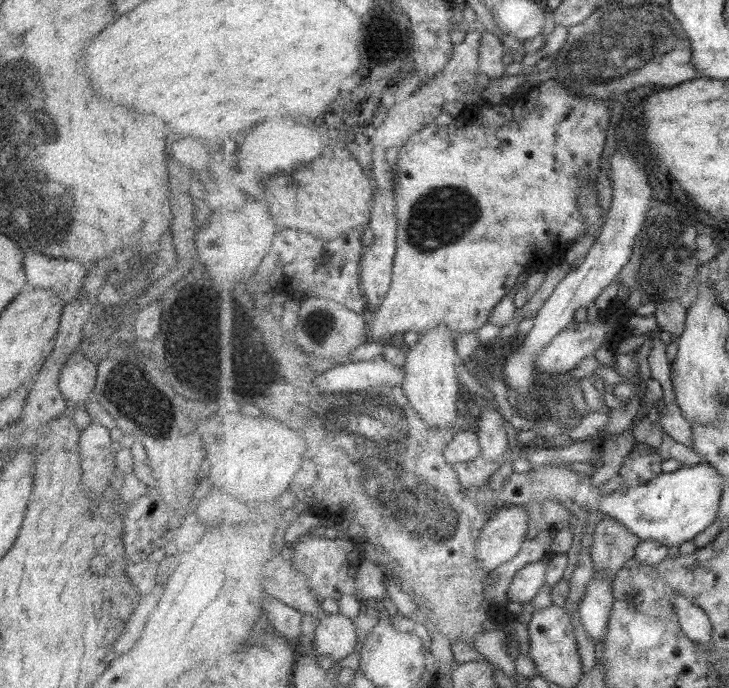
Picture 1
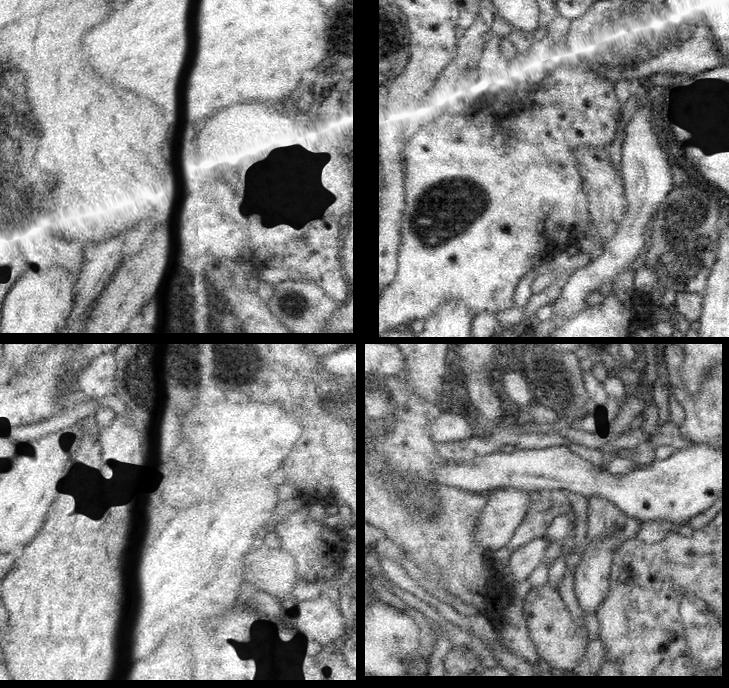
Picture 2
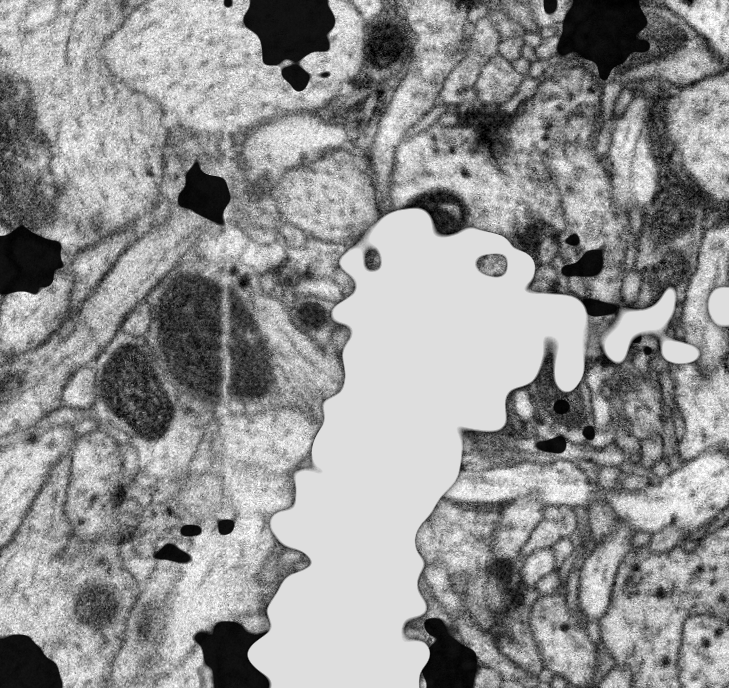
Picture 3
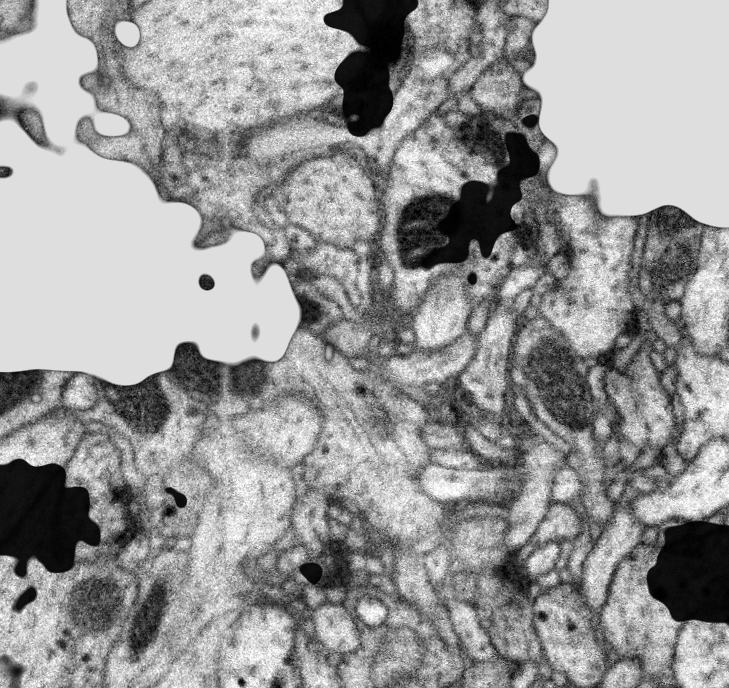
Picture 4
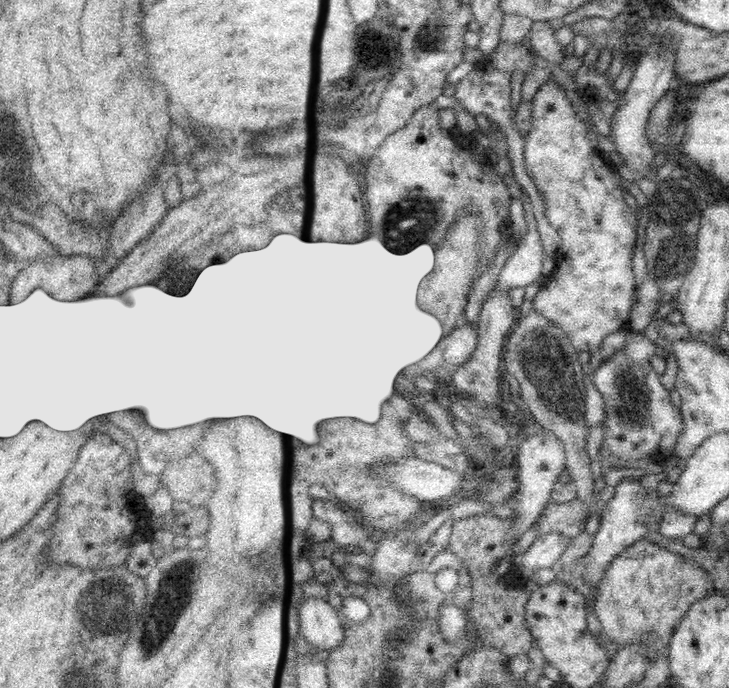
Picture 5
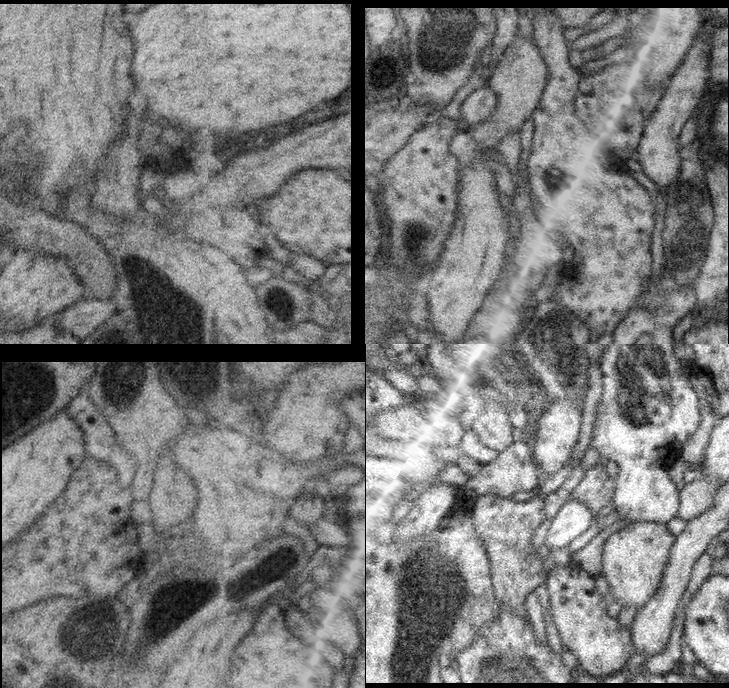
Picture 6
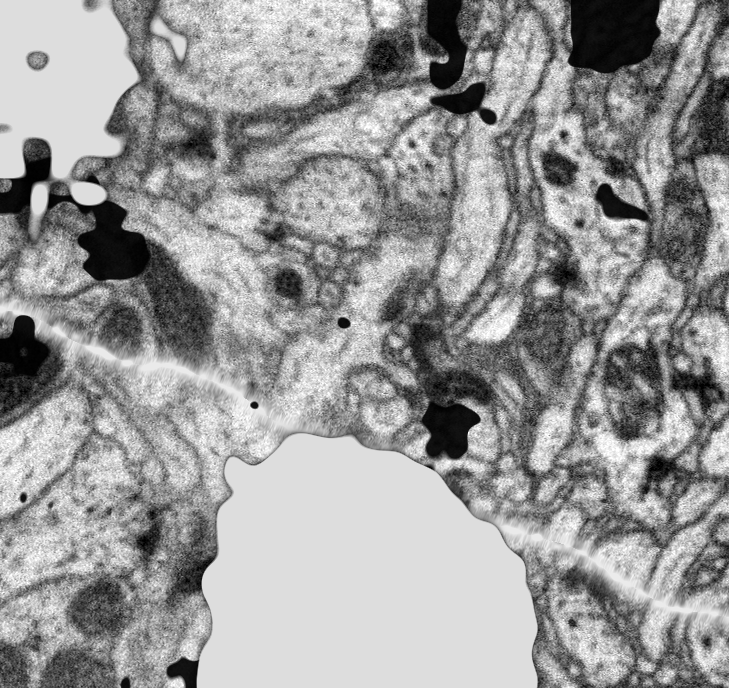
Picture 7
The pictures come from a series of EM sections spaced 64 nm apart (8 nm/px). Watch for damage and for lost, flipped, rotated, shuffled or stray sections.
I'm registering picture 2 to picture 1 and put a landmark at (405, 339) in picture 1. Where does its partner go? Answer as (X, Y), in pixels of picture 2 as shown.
(414, 328)

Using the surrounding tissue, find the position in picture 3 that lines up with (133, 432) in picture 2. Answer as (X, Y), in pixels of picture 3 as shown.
(108, 440)

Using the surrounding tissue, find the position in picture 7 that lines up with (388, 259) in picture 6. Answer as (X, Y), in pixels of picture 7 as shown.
(388, 242)

